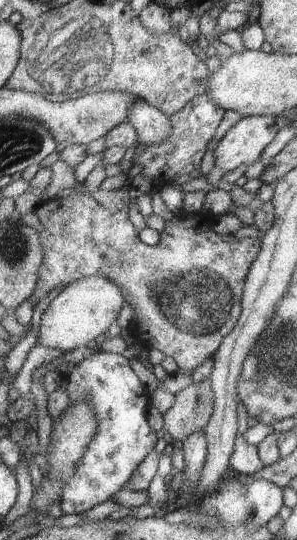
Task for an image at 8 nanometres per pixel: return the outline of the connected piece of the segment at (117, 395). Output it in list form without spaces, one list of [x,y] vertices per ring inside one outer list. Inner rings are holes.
[[[99,351],[87,359],[76,364],[67,377],[66,389],[68,392],[68,409],[74,403],[87,402],[94,411],[98,428],[94,439],[88,445],[86,454],[79,460],[75,473],[65,479],[63,493],[59,503],[65,514],[81,514],[99,503],[110,500],[118,491],[129,486],[136,469],[146,460],[146,457],[155,451],[158,443],[158,433],[148,423],[148,412],[151,407],[151,397],[146,385],[130,367],[130,361],[124,355],[104,353]]]

